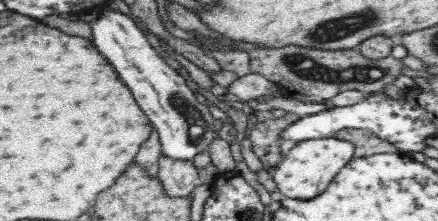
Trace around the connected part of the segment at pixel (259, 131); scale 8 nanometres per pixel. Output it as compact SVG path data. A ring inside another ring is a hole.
M287 112L284 117L263 117L249 132L255 155L261 160L264 168L273 169L280 162L287 145L283 143L280 133L292 124L293 116Z

